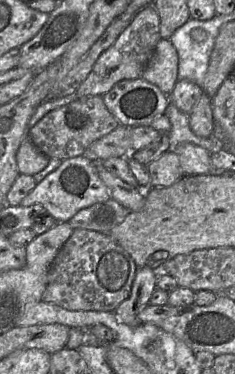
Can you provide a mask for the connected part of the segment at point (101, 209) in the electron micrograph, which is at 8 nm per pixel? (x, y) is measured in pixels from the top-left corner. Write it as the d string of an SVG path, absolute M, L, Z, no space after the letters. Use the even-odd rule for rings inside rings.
M112 197L78 211L69 221L73 229L87 229L108 234L126 217L128 210Z

